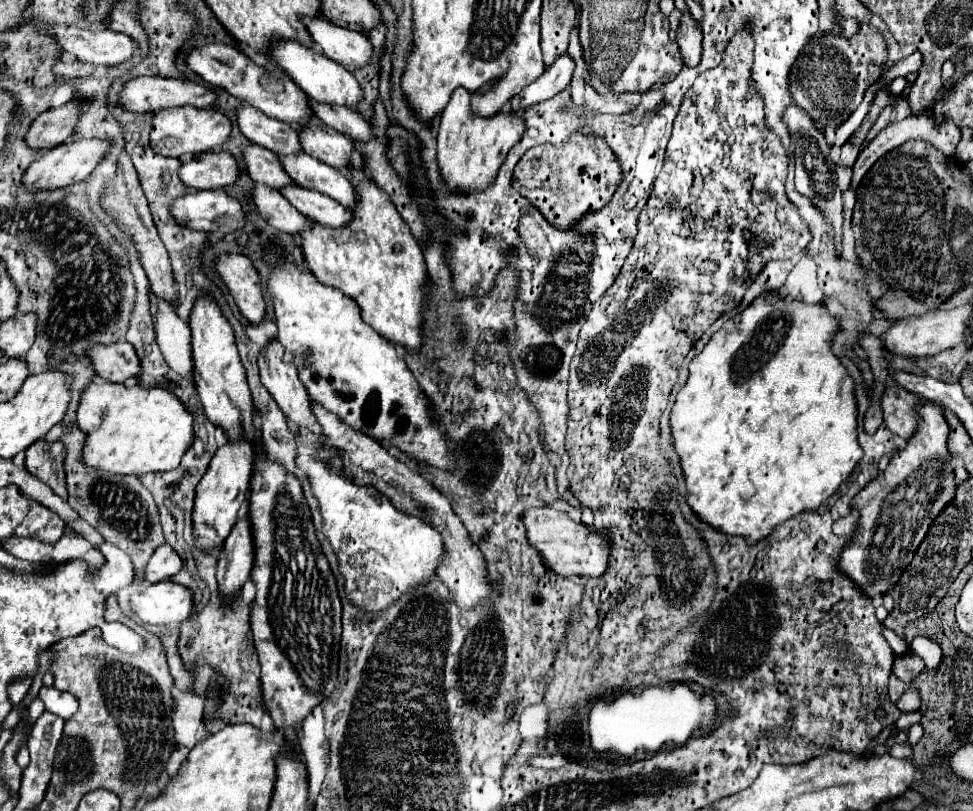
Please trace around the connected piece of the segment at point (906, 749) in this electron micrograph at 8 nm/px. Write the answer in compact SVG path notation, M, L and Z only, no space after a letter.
M894 744L889 748L889 754L899 759L912 759L913 749L910 744Z

